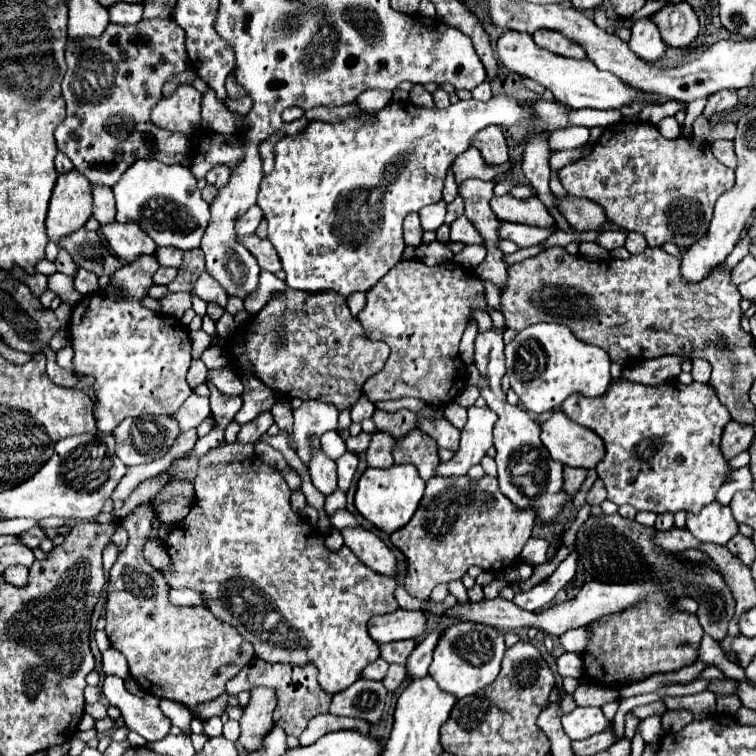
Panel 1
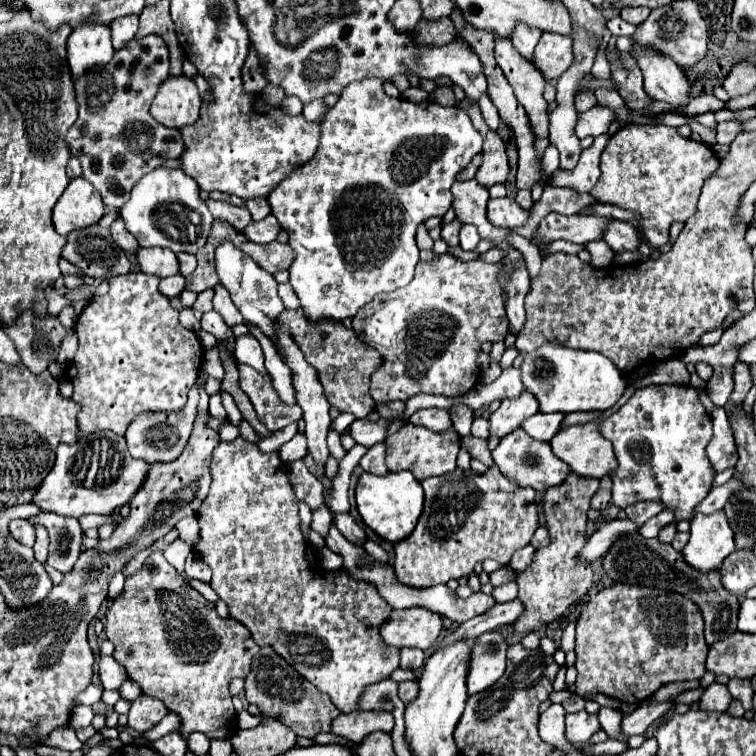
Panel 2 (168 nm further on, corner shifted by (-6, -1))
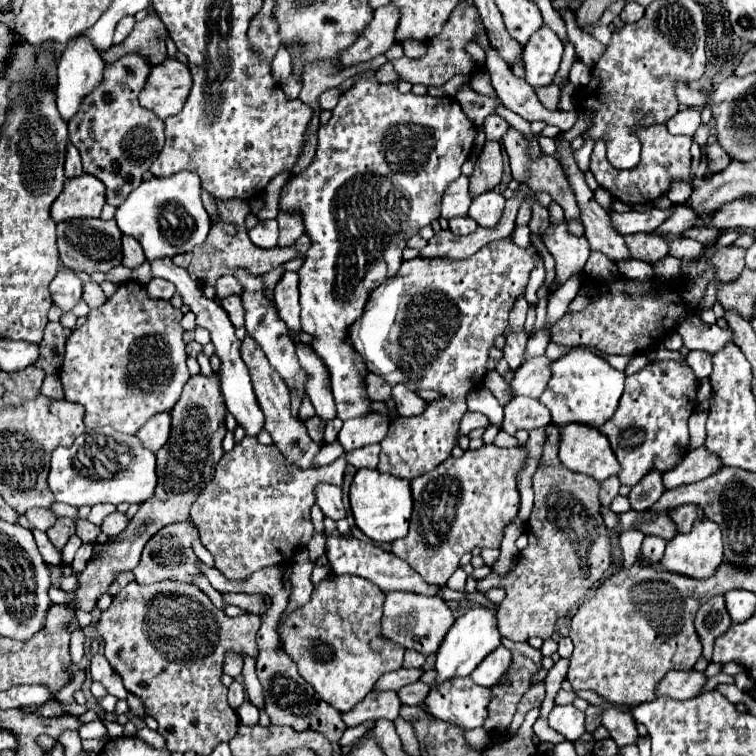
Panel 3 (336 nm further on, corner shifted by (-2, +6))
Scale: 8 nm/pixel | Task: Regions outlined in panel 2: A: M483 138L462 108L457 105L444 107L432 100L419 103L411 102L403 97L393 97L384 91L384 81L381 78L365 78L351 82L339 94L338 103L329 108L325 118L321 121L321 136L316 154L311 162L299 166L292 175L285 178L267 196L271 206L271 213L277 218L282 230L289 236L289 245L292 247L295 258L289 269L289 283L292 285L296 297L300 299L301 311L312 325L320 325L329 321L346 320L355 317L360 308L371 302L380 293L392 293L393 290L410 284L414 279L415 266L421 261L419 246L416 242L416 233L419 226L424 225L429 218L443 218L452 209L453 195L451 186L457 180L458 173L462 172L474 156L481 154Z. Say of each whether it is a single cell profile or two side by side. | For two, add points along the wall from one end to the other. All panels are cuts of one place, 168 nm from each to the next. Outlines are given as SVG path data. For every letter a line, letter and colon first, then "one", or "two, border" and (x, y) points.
A: one

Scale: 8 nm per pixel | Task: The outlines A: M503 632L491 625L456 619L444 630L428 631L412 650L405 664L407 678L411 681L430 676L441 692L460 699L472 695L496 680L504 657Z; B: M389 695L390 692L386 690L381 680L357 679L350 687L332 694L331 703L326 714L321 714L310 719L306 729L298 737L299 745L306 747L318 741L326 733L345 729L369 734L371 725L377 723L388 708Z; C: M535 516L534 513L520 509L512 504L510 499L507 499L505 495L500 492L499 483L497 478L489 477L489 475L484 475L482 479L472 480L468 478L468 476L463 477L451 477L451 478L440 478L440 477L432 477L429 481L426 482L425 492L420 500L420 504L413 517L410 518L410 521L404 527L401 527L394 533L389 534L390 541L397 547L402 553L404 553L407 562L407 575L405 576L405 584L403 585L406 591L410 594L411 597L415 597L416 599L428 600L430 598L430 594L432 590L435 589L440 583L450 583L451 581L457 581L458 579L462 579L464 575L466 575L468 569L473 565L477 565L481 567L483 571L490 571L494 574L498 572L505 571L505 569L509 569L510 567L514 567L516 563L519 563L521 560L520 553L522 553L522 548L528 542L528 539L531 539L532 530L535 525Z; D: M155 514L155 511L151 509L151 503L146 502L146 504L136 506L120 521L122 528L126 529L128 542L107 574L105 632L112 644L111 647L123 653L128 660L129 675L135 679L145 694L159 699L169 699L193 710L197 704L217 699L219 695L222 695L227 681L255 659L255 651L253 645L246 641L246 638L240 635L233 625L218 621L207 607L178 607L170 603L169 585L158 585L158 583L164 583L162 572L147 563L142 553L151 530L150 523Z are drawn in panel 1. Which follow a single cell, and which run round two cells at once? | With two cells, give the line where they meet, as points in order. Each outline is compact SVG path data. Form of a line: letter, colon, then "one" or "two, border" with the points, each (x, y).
A: two, border (440, 631), (434, 642), (432, 658), (427, 667), (427, 675)
B: two, border (328, 712), (336, 715), (352, 716), (371, 724)
C: one
D: one

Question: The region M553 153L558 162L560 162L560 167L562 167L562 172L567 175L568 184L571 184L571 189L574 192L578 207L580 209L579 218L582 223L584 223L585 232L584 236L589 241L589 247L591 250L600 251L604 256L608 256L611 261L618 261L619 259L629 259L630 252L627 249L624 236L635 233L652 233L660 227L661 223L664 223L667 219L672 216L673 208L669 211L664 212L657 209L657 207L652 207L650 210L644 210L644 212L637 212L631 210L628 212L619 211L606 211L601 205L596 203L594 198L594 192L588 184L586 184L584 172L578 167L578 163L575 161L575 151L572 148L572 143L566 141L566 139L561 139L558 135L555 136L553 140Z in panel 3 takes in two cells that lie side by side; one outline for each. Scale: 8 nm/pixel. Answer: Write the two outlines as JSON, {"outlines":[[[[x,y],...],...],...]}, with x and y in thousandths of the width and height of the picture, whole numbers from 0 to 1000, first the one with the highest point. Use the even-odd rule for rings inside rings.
{"outlines":[[[[738,179],[734,180],[731,185],[731,202],[738,214],[741,214],[743,228],[746,231],[750,231],[751,243],[755,243],[755,250],[759,254],[767,276],[765,290],[772,295],[772,312],[778,316],[782,331],[794,332],[795,336],[799,336],[799,339],[804,339],[808,345],[832,343],[835,337],[832,329],[828,327],[825,312],[820,311],[819,307],[815,307],[813,300],[810,300],[804,279],[788,269],[790,266],[786,262],[786,254],[780,250],[780,247],[778,247],[778,243],[775,243],[772,228],[767,225],[765,216],[761,213],[761,200],[757,196],[757,189],[754,187],[749,187],[749,184],[742,184]]],[[[862,274],[852,280],[835,278],[831,280],[804,279],[804,286],[808,290],[810,300],[813,300],[815,307],[820,311],[833,311],[840,308],[862,308],[873,300],[889,286],[890,275],[878,280]]]]}

